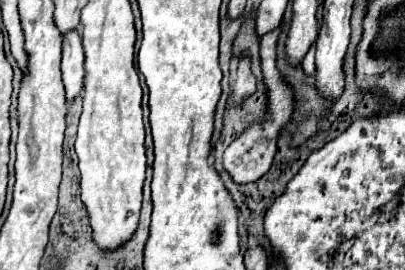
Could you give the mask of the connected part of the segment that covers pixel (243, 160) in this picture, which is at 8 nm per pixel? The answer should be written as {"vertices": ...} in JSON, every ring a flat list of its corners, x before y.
{"vertices":[[268,32,266,36,260,38,260,64,262,64,262,80,266,86,266,98,268,98,268,108,266,108,266,116,262,122,258,124,250,124,224,152,224,168,230,172,232,180,236,184,248,184,248,182,256,182,260,176,264,176,268,172,268,168,272,166,272,158,276,154,276,140,278,134,282,130,282,126,290,120,292,114,292,104,294,104,294,96,292,90,282,82,280,72,276,70,276,40,278,40,278,32]]}

